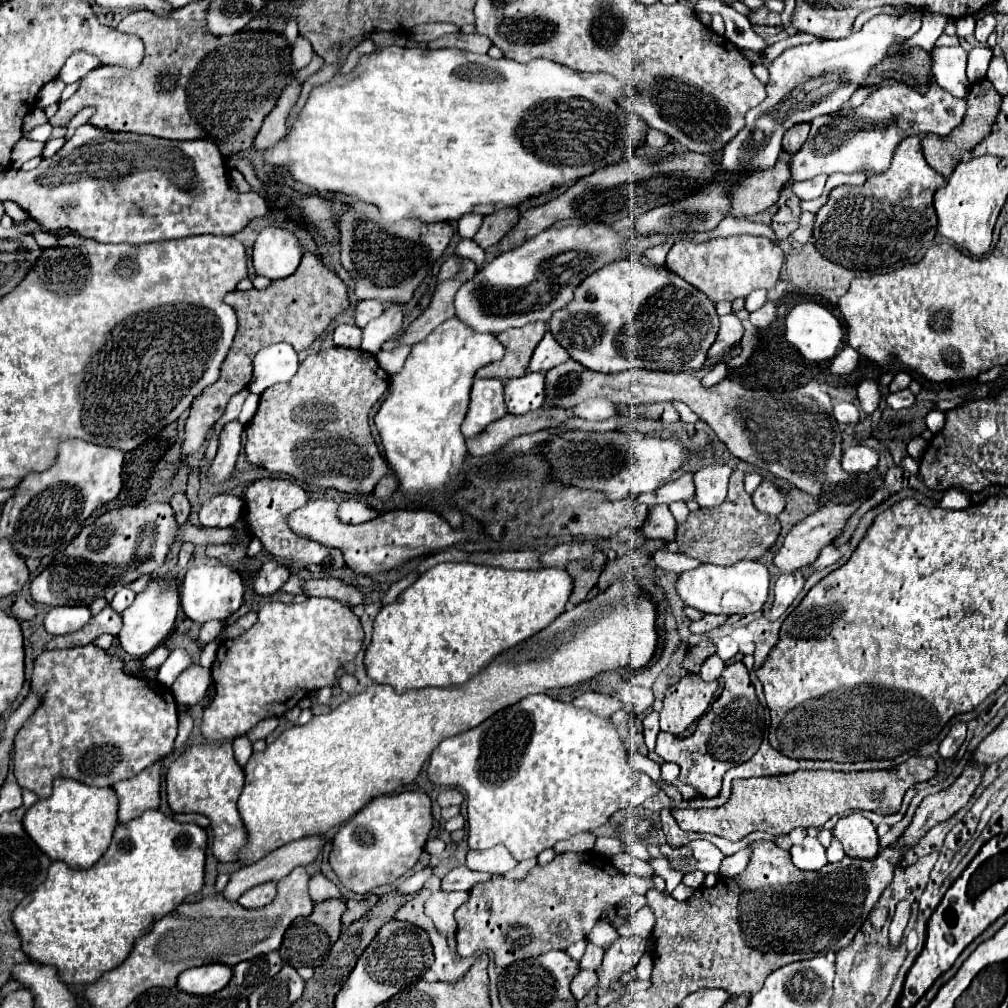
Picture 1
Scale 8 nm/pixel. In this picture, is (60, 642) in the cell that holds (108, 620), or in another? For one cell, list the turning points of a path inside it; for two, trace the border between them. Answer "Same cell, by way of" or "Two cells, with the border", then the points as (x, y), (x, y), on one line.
Same cell, by way of (88, 636)

